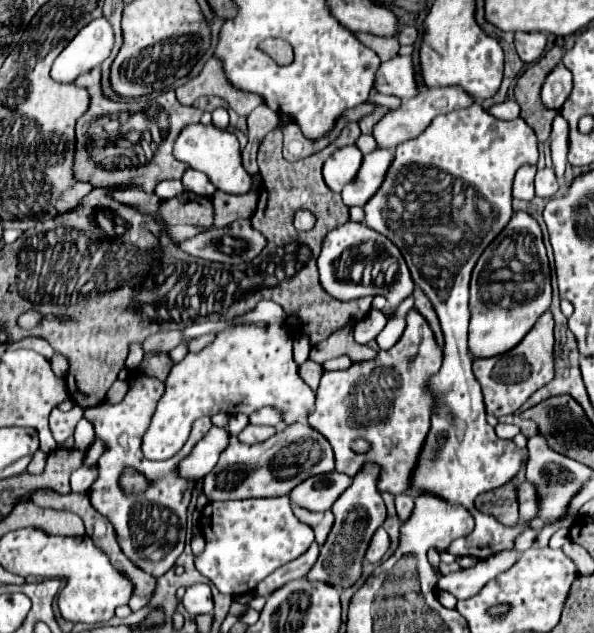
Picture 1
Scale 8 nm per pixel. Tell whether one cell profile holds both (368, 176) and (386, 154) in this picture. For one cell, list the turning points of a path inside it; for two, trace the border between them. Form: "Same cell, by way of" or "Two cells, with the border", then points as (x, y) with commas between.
Same cell, by way of (374, 165)

